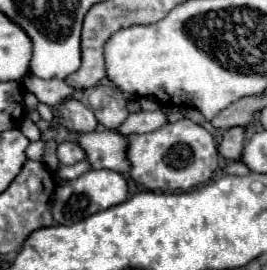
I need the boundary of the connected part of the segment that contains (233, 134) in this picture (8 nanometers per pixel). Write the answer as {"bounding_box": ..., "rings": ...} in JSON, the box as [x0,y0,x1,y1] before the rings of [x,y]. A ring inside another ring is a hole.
{"bounding_box":[219,127,245,161],"rings":[[[233,127],[233,129],[227,129],[223,133],[223,139],[219,143],[219,153],[229,159],[229,161],[237,161],[239,155],[241,155],[241,149],[243,149],[243,141],[245,141],[245,135],[243,135],[243,127]]]}

